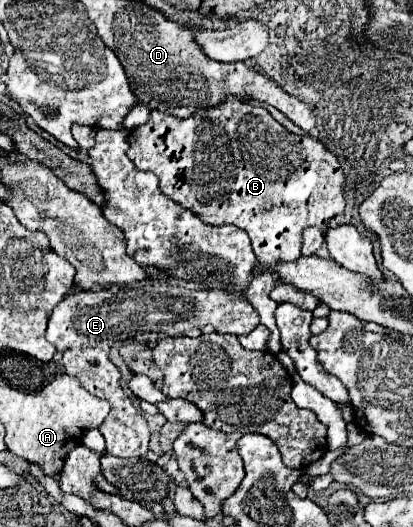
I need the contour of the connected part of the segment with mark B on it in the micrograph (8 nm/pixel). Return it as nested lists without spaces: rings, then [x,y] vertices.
[[[227,98],[225,102],[221,102],[219,106],[215,108],[207,108],[207,110],[201,110],[197,112],[195,116],[187,118],[187,120],[177,120],[175,116],[171,114],[161,114],[157,110],[153,110],[149,114],[149,120],[135,128],[133,132],[129,132],[129,150],[127,150],[127,156],[129,160],[135,164],[137,170],[145,170],[145,172],[153,172],[157,178],[159,178],[159,186],[163,190],[163,194],[167,194],[169,198],[173,198],[175,202],[179,202],[181,206],[185,206],[187,210],[191,210],[193,214],[197,214],[205,224],[209,226],[225,226],[225,224],[233,224],[241,230],[245,230],[251,238],[251,246],[253,246],[253,252],[257,256],[257,260],[261,264],[267,264],[267,262],[291,262],[291,260],[297,260],[301,256],[301,244],[303,244],[303,230],[309,228],[309,226],[317,226],[319,230],[327,230],[329,226],[329,220],[337,214],[341,214],[345,210],[345,196],[343,196],[343,184],[345,184],[345,174],[341,170],[341,164],[339,160],[335,158],[335,154],[327,152],[323,148],[323,144],[319,140],[313,140],[309,136],[295,136],[291,134],[289,130],[285,130],[277,120],[273,120],[273,116],[261,108],[261,106],[251,106],[249,102],[239,102],[237,98]]]

